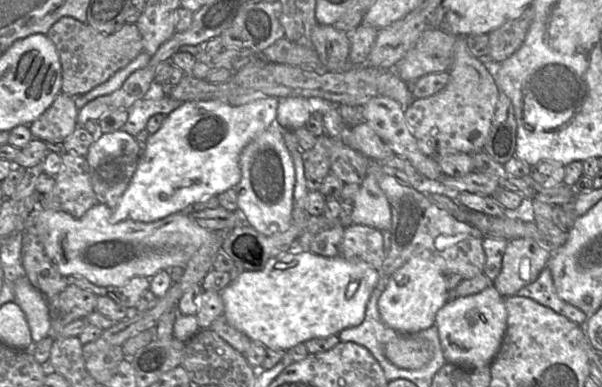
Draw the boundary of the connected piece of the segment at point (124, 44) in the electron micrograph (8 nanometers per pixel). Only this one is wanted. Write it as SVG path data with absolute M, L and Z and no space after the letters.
M62 17L49 29L46 36L55 45L60 58L61 92L73 98L104 83L144 51L142 35L136 24L126 23L114 34L105 35L87 23L72 17Z

